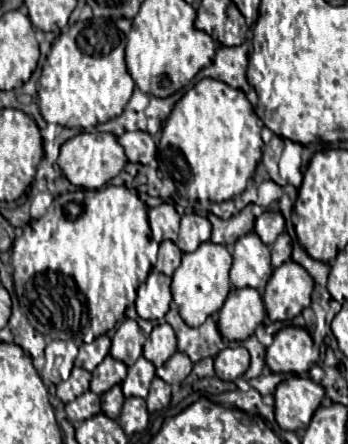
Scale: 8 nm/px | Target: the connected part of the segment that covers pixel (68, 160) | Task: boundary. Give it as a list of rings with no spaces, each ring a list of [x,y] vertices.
[[[81,132],[81,134],[69,138],[61,146],[61,154],[57,158],[57,164],[59,164],[61,172],[67,176],[67,180],[73,186],[87,188],[87,190],[103,188],[111,178],[115,178],[121,172],[125,162],[127,162],[127,156],[123,152],[123,146],[117,142],[117,138],[113,134],[107,134],[107,132],[95,132],[95,134]]]

